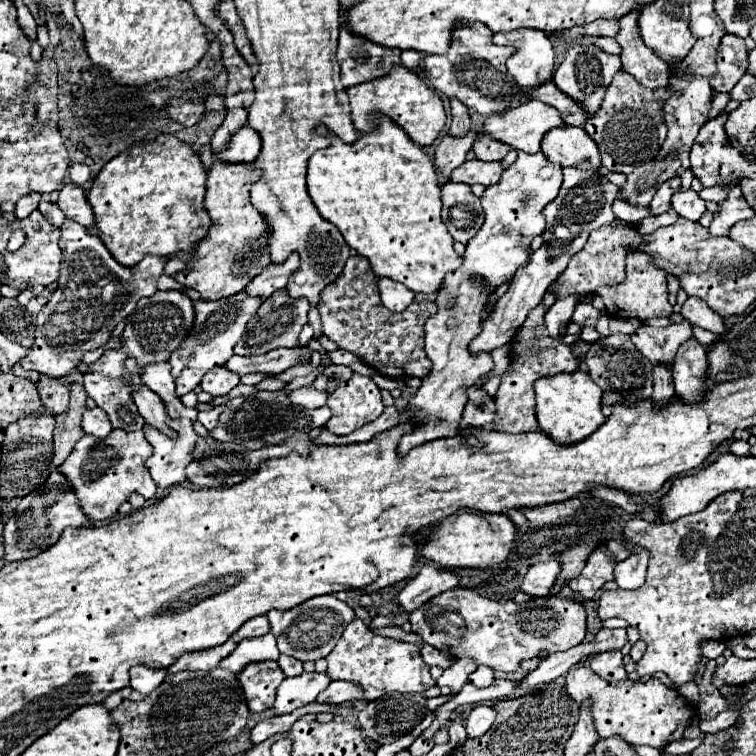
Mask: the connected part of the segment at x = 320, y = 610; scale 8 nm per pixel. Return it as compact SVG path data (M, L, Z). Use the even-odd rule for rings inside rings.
M325 594L319 598L309 598L303 604L291 608L291 610L271 610L269 614L271 632L277 638L277 646L283 654L293 656L301 662L307 660L319 660L325 658L337 644L339 636L343 634L343 628L349 624L349 620L355 616L353 608L347 606L347 602L339 600L333 594Z

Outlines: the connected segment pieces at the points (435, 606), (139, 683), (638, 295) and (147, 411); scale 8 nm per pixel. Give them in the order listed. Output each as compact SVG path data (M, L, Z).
M469 588L447 590L433 600L427 600L423 608L417 608L411 618L411 628L437 650L447 650L455 658L473 658L477 664L491 666L493 670L513 672L521 660L537 656L541 650L559 652L569 650L585 640L585 606L577 600L561 596L531 598L525 604L495 602L479 596Z
M133 666L131 668L131 688L143 694L153 692L167 676L167 670L147 668L147 666Z
M629 252L627 256L627 278L617 286L599 288L599 296L605 302L607 314L613 318L639 318L649 320L655 316L669 318L673 314L673 306L667 300L667 274L651 264L653 260L641 252Z
M139 386L139 388L133 388L131 390L133 394L133 402L139 410L139 414L145 418L145 422L157 430L161 430L163 434L175 438L177 434L173 430L167 428L165 420L167 420L167 410L165 410L165 404L161 402L161 398L151 392L147 386Z

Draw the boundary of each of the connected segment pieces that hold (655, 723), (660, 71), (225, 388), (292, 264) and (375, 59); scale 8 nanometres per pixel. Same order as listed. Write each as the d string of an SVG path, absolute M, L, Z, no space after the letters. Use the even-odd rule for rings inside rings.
M583 664L569 670L565 688L577 704L583 704L583 700L591 700L591 718L595 722L599 738L619 736L629 744L645 744L661 750L667 746L669 734L673 734L679 724L687 724L693 718L693 710L685 710L687 700L675 688L667 688L657 678L645 682L631 678L607 682L595 676L595 672L591 672L587 664Z
M629 12L619 20L621 30L617 34L617 42L621 46L621 62L627 74L631 74L639 84L647 88L663 88L669 82L669 66L667 62L659 60L651 48L643 44L643 38L639 36L639 24L637 24L639 12Z
M217 366L213 370L209 370L203 380L201 380L201 388L211 394L211 396L225 396L229 394L235 386L239 384L239 374L229 372L225 366Z
M291 254L285 264L269 264L259 276L255 276L247 284L245 292L249 296L259 296L261 300L267 300L275 290L281 290L287 286L287 280L297 270L297 266L299 266L297 254Z
M343 18L337 60L341 64L341 80L347 88L387 76L393 66L401 64L399 56L401 50L397 48L385 48L361 36L351 36Z

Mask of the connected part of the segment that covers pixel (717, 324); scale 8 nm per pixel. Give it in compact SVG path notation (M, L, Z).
M689 296L687 302L683 304L683 310L681 314L695 326L701 326L713 334L723 334L727 332L727 326L725 326L725 320L713 312L703 300L695 298L695 296Z

